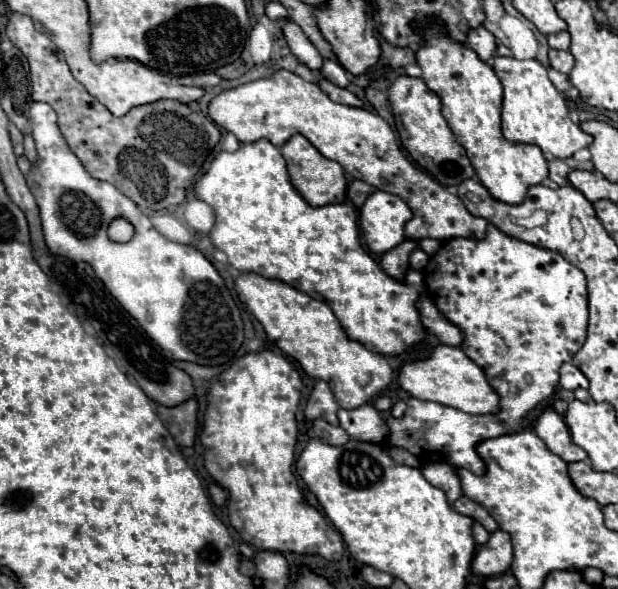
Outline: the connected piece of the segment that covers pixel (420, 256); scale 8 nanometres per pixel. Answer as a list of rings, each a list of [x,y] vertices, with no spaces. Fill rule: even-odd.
[[[416,249],[410,256],[409,263],[413,270],[423,270],[429,262],[429,256],[421,249]]]

